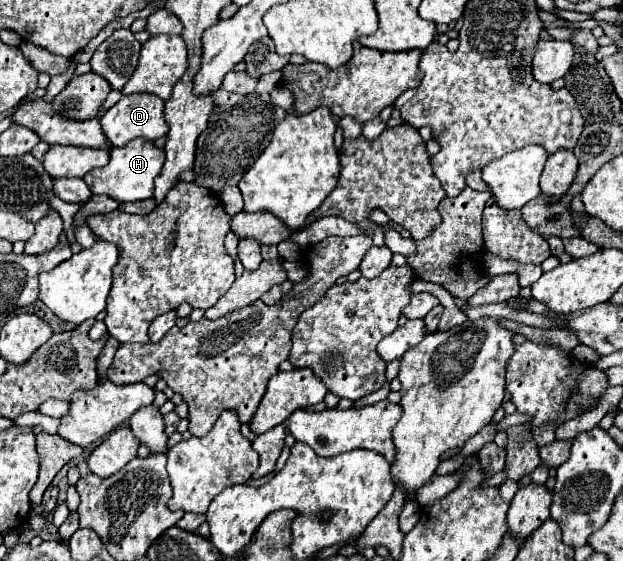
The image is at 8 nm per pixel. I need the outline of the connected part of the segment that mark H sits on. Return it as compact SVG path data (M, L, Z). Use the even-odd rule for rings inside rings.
M134 139L126 147L110 149L110 163L104 167L96 167L86 173L84 181L92 189L94 195L108 195L116 201L140 201L148 199L154 193L154 179L160 175L164 163L164 151L154 147L152 141Z

